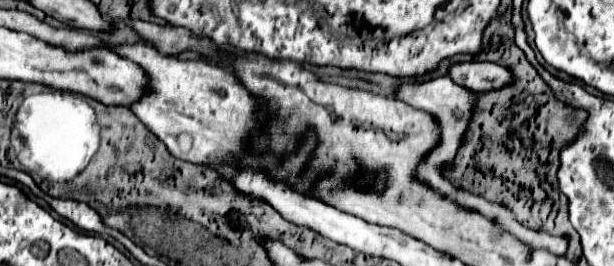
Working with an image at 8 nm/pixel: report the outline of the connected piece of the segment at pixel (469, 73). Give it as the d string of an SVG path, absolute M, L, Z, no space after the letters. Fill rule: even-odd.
M479 61L449 65L449 77L457 85L465 89L469 87L469 91L475 91L475 93L497 89L513 81L511 73L505 67L497 63L479 63Z

